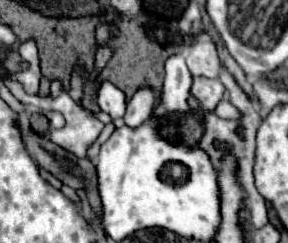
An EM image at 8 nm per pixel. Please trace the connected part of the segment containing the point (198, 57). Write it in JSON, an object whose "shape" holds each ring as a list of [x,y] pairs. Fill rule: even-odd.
{"shape":[[[210,39],[192,43],[192,49],[186,57],[186,65],[192,75],[202,75],[202,77],[210,77],[210,79],[216,79],[222,69],[222,63],[216,53],[216,45]]]}

